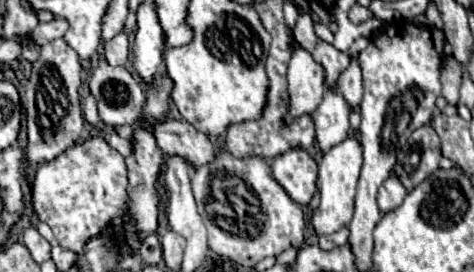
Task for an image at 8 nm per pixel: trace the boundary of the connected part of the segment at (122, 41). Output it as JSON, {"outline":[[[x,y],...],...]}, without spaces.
{"outline":[[[120,31],[116,37],[104,43],[104,56],[110,65],[126,65],[130,53],[130,41],[126,31]]]}

